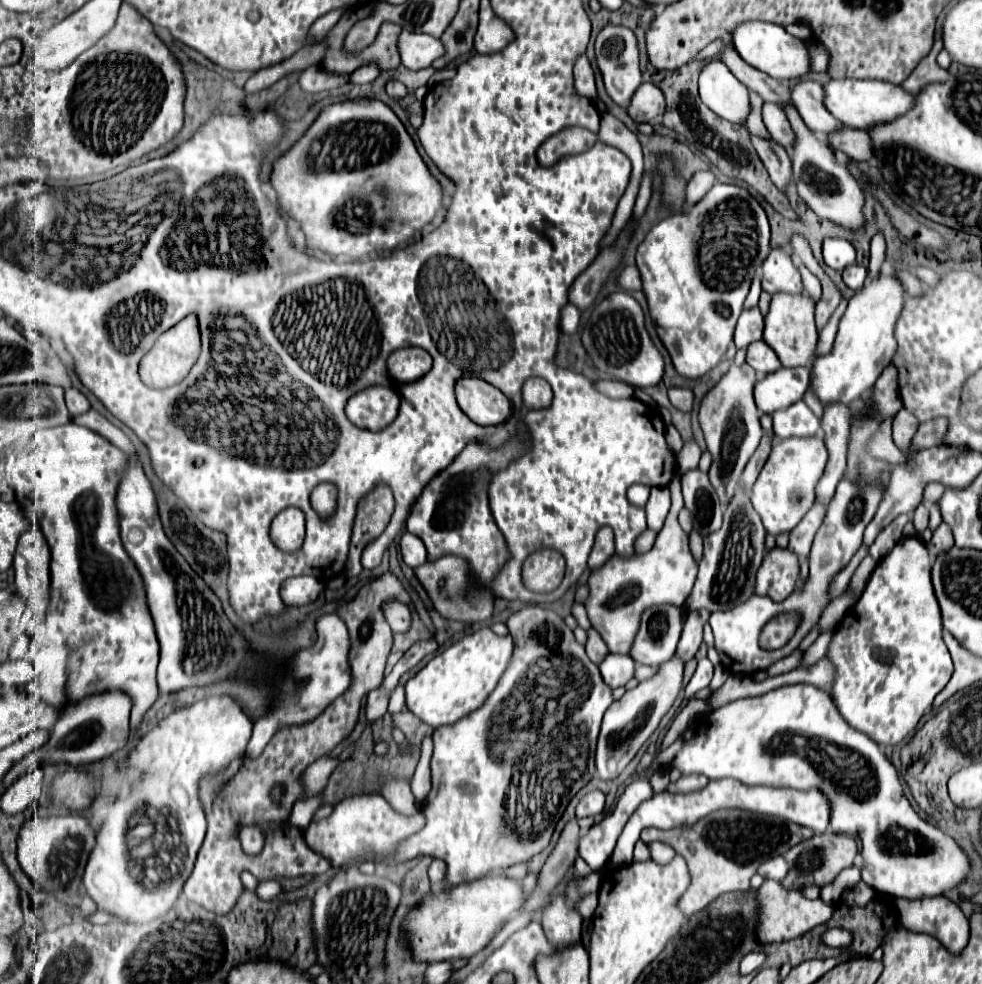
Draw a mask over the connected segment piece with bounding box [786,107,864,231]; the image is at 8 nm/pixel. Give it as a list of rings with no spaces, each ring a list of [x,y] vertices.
[[[786,107],[786,115],[796,131],[794,157],[792,157],[792,165],[794,165],[792,179],[798,187],[800,199],[820,219],[828,219],[834,225],[840,225],[840,227],[850,229],[850,231],[860,231],[864,227],[864,213],[862,213],[864,191],[862,191],[862,187],[856,185],[856,181],[852,181],[852,177],[848,177],[848,171],[844,169],[844,165],[840,165],[836,161],[834,153],[804,125],[798,111]]]

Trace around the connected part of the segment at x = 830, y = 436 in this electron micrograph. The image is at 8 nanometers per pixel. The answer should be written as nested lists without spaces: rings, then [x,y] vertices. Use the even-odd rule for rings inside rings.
[[[832,403],[824,407],[822,437],[828,449],[828,465],[816,487],[816,501],[830,503],[838,481],[844,477],[846,451],[850,439],[850,409],[844,403]]]

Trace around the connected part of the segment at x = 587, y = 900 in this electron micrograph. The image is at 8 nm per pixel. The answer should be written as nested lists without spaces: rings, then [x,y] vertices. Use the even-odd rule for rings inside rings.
[[[598,892],[583,896],[578,903],[578,911],[584,919],[592,918],[598,905]]]

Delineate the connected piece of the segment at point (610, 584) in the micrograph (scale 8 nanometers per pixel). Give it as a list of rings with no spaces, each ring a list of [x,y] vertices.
[[[674,475],[668,487],[672,493],[672,507],[664,527],[656,535],[654,547],[646,553],[638,553],[632,557],[622,557],[614,553],[602,567],[594,569],[588,577],[590,595],[584,601],[584,607],[592,629],[600,633],[610,653],[626,655],[630,651],[632,641],[636,637],[640,613],[648,605],[660,605],[660,603],[684,605],[696,581],[698,563],[688,547],[688,535],[682,531],[678,523],[678,511],[684,507],[684,499],[680,491],[680,475]]]

